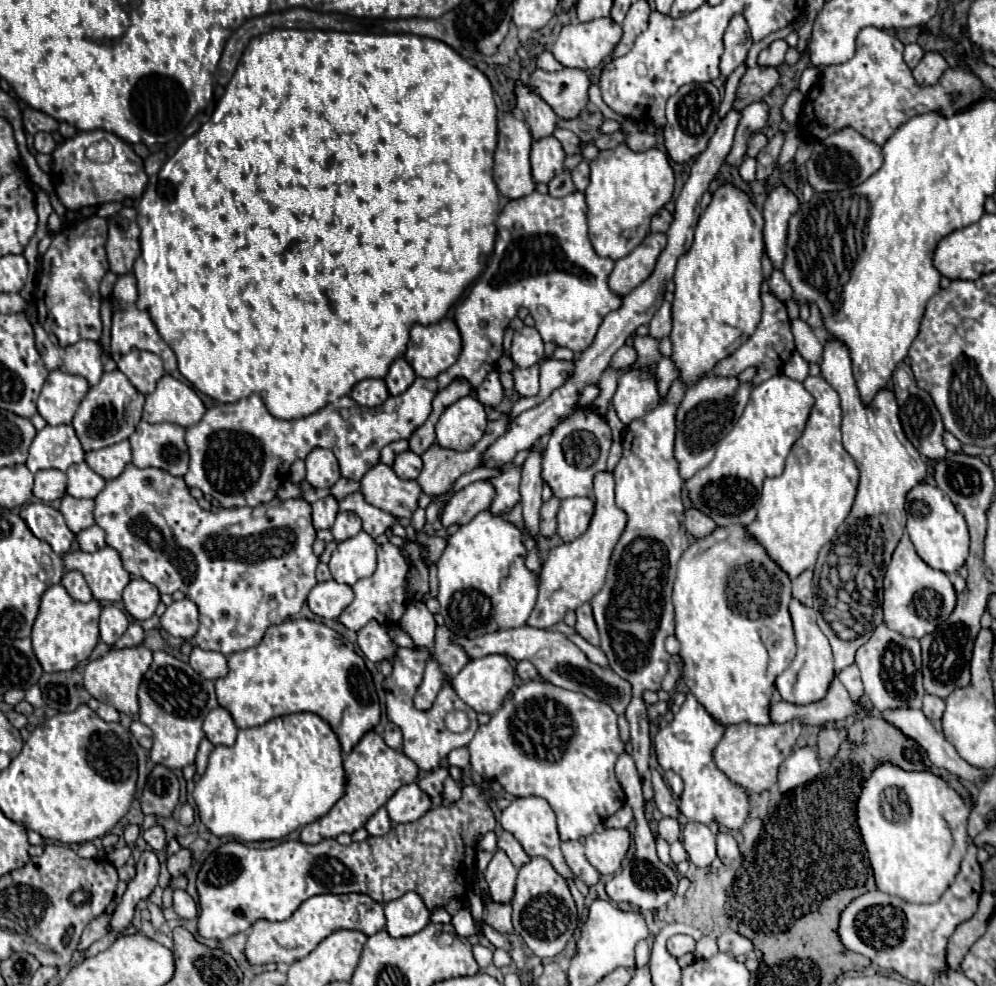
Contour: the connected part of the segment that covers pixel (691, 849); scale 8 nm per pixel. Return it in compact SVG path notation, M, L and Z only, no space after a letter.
M688 821L682 831L682 843L690 861L698 867L708 867L716 859L716 835L708 829L708 825Z

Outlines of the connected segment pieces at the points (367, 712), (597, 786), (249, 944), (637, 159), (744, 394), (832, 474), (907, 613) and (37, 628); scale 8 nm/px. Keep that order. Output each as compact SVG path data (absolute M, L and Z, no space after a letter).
M290 619L280 625L272 625L268 627L260 645L232 653L228 657L228 667L228 675L216 681L216 695L218 703L230 711L238 729L258 727L280 715L314 713L322 717L338 735L342 753L350 753L352 747L364 737L364 733L372 731L380 723L380 699L364 659L352 647L344 645L342 637L334 629L322 623Z
M526 681L522 683L518 689L514 689L502 703L502 707L490 717L490 721L486 725L480 725L474 739L468 743L468 751L470 751L470 765L474 769L474 773L478 773L482 779L488 779L488 781L498 781L506 793L514 795L514 797L526 797L526 795L538 795L538 797L544 797L550 807L554 809L556 813L556 819L558 819L558 833L560 833L560 839L580 839L580 837L586 837L586 835L592 835L598 827L598 823L604 823L610 815L614 815L626 801L624 797L624 791L614 775L614 765L616 765L616 759L624 753L624 741L620 739L620 733L618 733L618 715L614 713L614 709L606 703L600 703L600 701L594 701L590 697L586 697L584 693L576 693L576 691L566 691L566 689L560 689L552 683L546 683L546 681Z
M344 893L344 895L314 895L306 899L290 919L286 921L266 921L260 919L250 927L248 941L246 941L246 959L252 965L264 965L264 963L294 963L302 957L306 957L310 951L316 949L316 945L332 935L332 931L340 929L356 929L364 935L374 935L382 931L386 925L384 907L382 903L374 901L372 897L366 897L364 893Z
M622 143L616 149L602 151L598 159L590 161L590 185L584 191L588 207L588 237L594 251L600 257L610 257L614 261L626 257L636 245L644 241L644 237L650 231L650 219L658 209L662 209L670 201L672 191L674 191L674 171L670 167L668 155L662 153L660 149L654 147L644 153L634 153Z
M708 373L696 385L686 389L686 395L678 405L676 413L676 447L674 447L682 479L690 479L696 471L704 469L712 461L720 435L724 427L728 427L728 419L732 423L732 419L738 419L742 415L750 399L750 393L752 393L750 381L740 383L736 377L714 377L714 373Z
M806 377L804 387L816 399L806 429L786 457L784 473L764 481L758 517L746 527L746 535L754 537L790 579L796 579L806 569L814 569L818 551L848 517L858 487L858 469L842 447L838 393L824 377Z
M904 533L904 537L900 539L900 543L898 543L894 555L892 555L890 565L886 567L886 575L884 575L884 605L882 605L882 609L884 609L886 627L894 629L896 633L900 633L904 637L922 639L926 633L932 633L938 623L942 623L950 617L950 613L954 611L954 605L956 605L956 591L954 591L948 575L942 573L942 571L934 571L930 565L926 565L918 557L910 537Z
M52 585L44 591L38 617L32 627L32 647L44 671L70 671L76 663L88 659L90 651L100 641L98 635L98 617L100 605L98 601L80 603L68 595L62 585Z

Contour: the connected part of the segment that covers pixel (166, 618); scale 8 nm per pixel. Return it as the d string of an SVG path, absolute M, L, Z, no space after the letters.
M190 599L174 601L160 619L164 631L180 639L192 639L198 631L198 607Z

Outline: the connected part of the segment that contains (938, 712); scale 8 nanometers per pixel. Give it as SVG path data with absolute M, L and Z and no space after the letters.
M926 695L926 697L924 697L924 705L922 705L922 713L924 713L928 719L942 719L944 707L946 707L946 703L944 703L940 697Z

